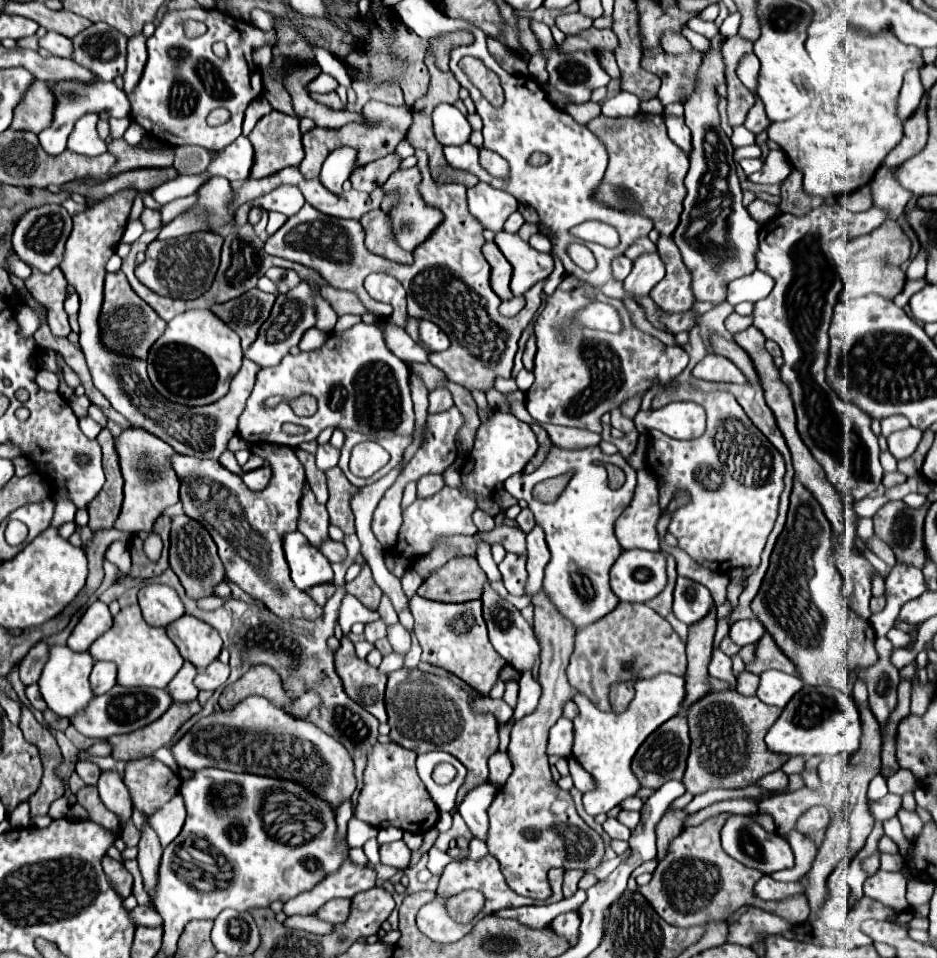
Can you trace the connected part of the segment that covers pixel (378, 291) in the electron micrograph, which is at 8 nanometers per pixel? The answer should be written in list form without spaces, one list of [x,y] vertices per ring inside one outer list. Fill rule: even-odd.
[[[372,273],[365,279],[365,290],[379,302],[393,306],[393,313],[383,319],[384,324],[405,328],[407,324],[407,291],[394,277],[385,273]]]

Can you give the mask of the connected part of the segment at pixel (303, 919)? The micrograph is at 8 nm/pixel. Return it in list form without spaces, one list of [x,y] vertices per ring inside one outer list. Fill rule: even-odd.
[[[289,916],[285,922],[283,922],[285,928],[291,928],[291,930],[305,930],[305,932],[319,932],[319,934],[327,934],[333,930],[333,924],[325,924],[321,920],[317,920],[315,916]]]

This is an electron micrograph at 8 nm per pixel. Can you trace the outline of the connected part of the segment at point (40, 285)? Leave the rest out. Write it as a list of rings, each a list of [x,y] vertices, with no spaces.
[[[59,268],[49,274],[33,270],[31,278],[25,280],[25,286],[39,304],[47,306],[47,322],[51,326],[51,332],[57,336],[67,336],[71,332],[71,326],[63,310],[63,302],[67,296],[67,280],[63,272]]]

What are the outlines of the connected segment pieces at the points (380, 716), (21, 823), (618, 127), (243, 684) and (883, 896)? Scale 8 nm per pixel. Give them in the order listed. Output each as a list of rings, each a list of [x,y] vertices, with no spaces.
[[[341,640],[341,646],[335,652],[335,664],[347,696],[353,698],[357,704],[369,710],[379,722],[385,724],[387,712],[385,712],[383,694],[385,694],[387,676],[379,672],[379,668],[371,666],[367,660],[357,658],[353,644],[347,640]]]
[[[21,802],[11,814],[9,822],[13,828],[27,828],[29,826],[29,802]]]
[[[643,112],[633,118],[597,116],[587,124],[587,128],[605,140],[605,146],[609,148],[609,168],[605,180],[597,188],[597,198],[603,204],[611,204],[625,212],[631,212],[633,206],[633,210],[653,220],[659,234],[669,236],[677,228],[683,210],[683,178],[689,170],[689,158],[667,136],[663,118]]]
[[[255,664],[249,668],[249,672],[245,676],[241,676],[237,682],[229,684],[221,698],[219,698],[219,706],[229,710],[233,704],[241,702],[245,696],[263,696],[269,702],[277,704],[279,708],[283,708],[287,696],[281,684],[281,676],[277,674],[277,670],[273,672],[273,668],[269,668],[267,664]]]
[[[877,870],[873,876],[867,878],[863,892],[869,898],[875,898],[883,904],[893,906],[897,912],[905,912],[909,910],[909,904],[905,900],[905,886],[907,886],[907,880],[901,872]]]

